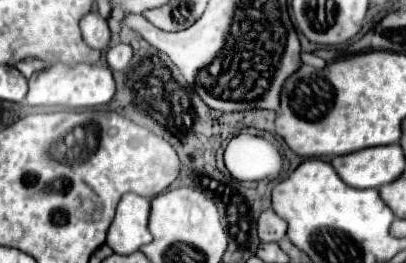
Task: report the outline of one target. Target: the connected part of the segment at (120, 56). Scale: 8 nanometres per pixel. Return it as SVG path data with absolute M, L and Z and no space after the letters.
M117 43L117 45L109 47L107 53L105 53L105 59L107 59L107 63L109 63L109 67L111 67L113 71L125 69L125 67L129 65L131 57L133 57L133 51L131 51L131 47L125 45L125 43Z

